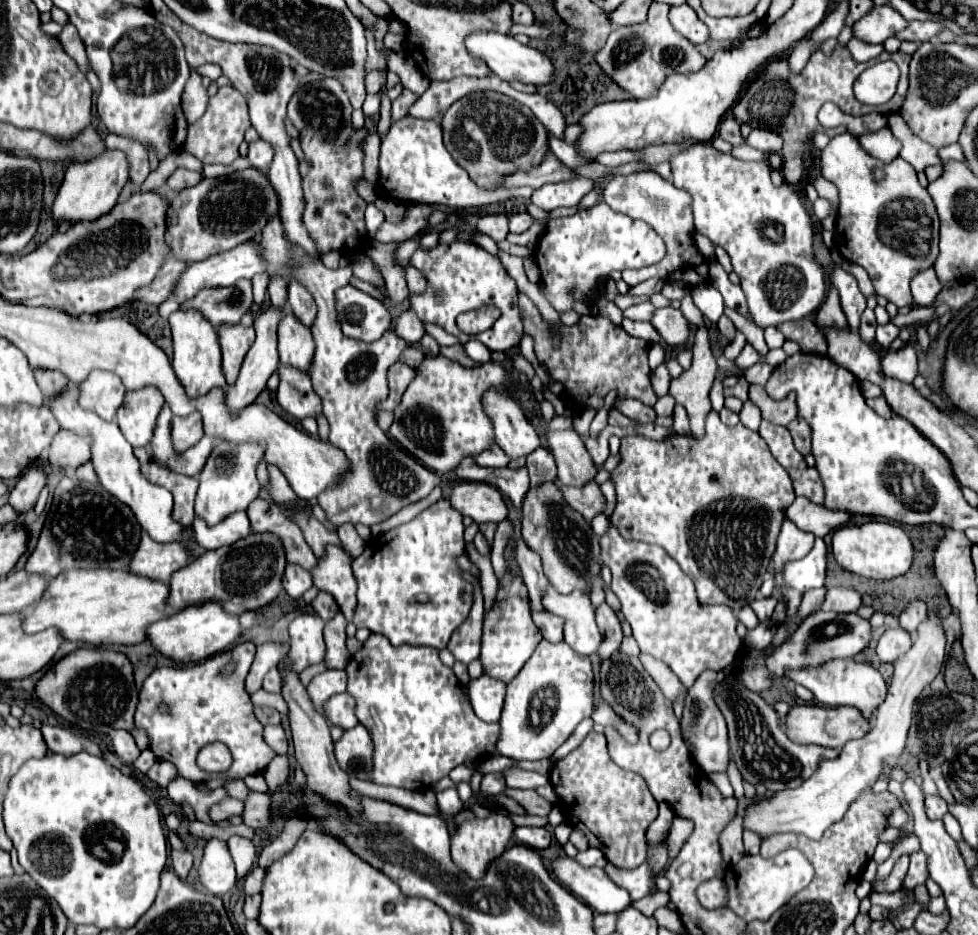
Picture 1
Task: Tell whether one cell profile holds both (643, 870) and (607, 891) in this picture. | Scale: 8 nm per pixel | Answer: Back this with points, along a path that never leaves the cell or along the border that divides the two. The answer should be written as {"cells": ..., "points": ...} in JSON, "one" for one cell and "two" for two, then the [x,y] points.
{"cells":"two","points":[[604,869],[607,876],[613,882],[616,882],[617,886],[624,888],[626,893],[629,893],[632,903]]}

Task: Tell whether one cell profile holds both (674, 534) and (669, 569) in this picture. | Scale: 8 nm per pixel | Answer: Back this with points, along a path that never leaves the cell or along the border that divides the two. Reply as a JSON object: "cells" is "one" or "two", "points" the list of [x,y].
{"cells":"two","points":[[634,540],[663,548],[671,558],[674,558],[679,563],[681,570],[689,578],[692,578],[698,597]]}

